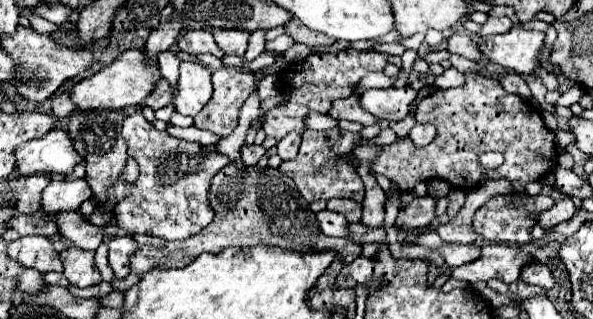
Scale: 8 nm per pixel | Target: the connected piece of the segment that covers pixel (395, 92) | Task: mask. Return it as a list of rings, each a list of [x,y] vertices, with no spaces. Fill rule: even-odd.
[[[390,87],[390,89],[368,89],[360,97],[360,107],[374,117],[386,121],[402,121],[410,113],[410,103],[416,99],[416,91],[406,87]]]

